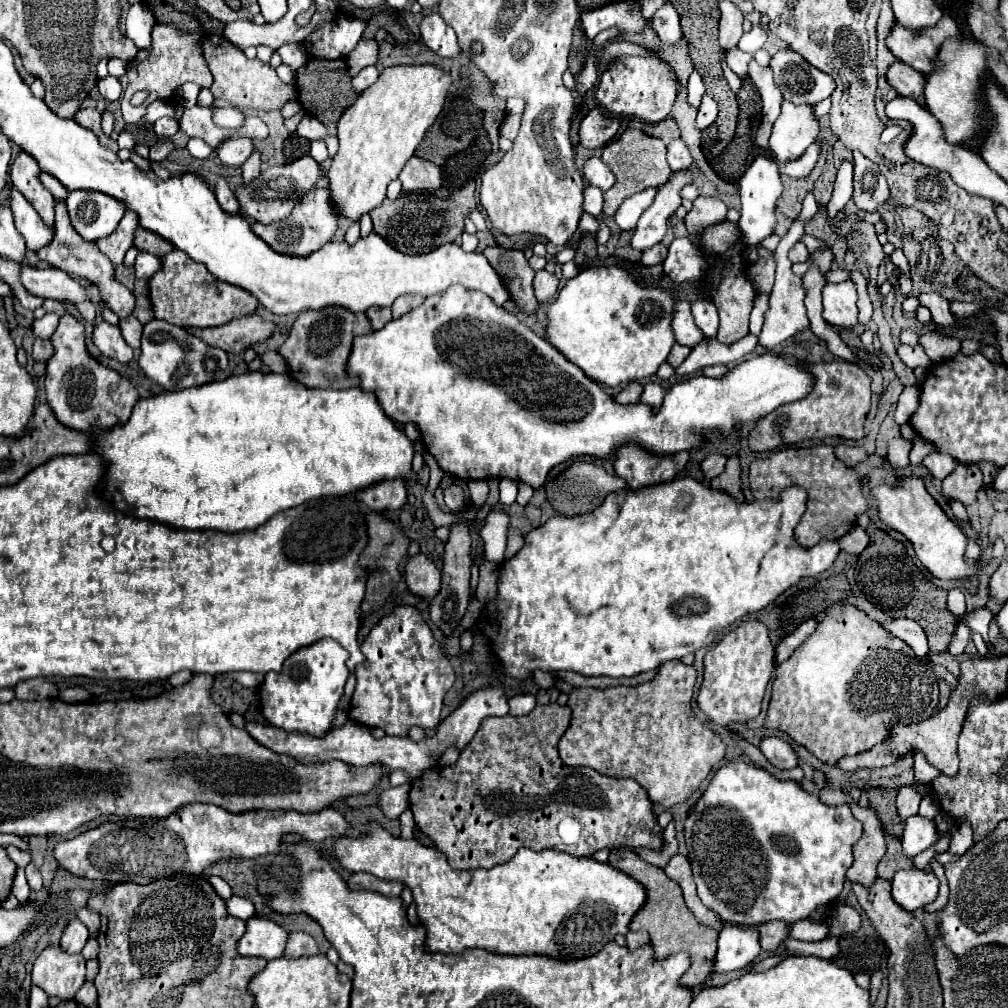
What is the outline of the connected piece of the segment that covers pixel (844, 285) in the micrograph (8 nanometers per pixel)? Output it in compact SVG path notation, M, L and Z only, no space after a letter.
M852 280L826 284L822 288L822 296L824 296L824 318L832 326L852 328L858 324L858 306L856 306L858 296Z

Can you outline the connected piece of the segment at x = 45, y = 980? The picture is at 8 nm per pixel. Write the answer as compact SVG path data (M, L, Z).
M50 944L46 946L34 962L32 968L32 984L40 986L48 996L58 996L62 1000L72 1000L74 994L86 980L86 960L82 954L68 954L60 946Z

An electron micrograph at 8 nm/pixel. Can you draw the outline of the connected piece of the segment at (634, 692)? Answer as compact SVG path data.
M668 660L658 666L658 674L638 686L614 686L614 688L572 688L568 694L568 706L572 708L572 724L562 736L558 750L560 758L568 766L588 766L596 772L612 778L634 778L648 792L650 802L670 808L690 798L712 768L724 758L726 744L692 712L692 694L696 684L696 668L686 666L680 660Z

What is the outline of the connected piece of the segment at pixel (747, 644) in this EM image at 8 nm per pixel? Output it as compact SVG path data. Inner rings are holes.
M758 620L740 624L708 650L704 656L704 668L704 680L696 702L708 720L720 726L754 720L760 714L760 704L774 670L774 644L768 626Z

